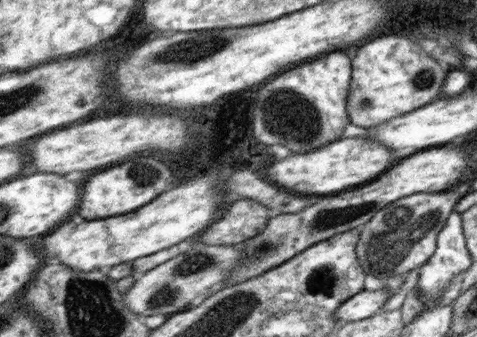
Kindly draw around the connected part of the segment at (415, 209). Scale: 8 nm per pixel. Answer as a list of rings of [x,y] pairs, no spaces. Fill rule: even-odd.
[[[450,190],[441,193],[423,192],[397,199],[380,208],[367,223],[359,226],[360,238],[356,254],[362,268],[373,282],[403,274],[411,268],[424,266],[435,249],[435,234],[448,220],[453,204],[460,195]]]

